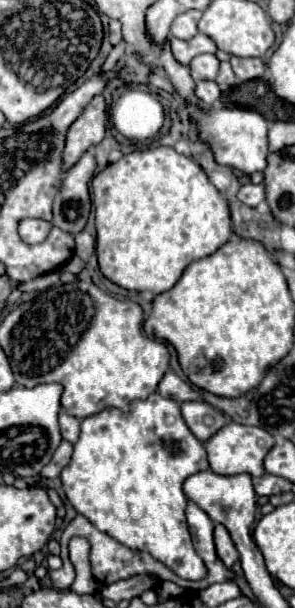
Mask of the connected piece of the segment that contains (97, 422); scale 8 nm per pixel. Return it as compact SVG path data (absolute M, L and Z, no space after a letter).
M155 392L147 400L135 400L127 410L105 408L93 416L83 418L79 440L73 444L69 466L65 466L61 472L61 482L63 490L67 490L67 500L71 506L89 518L89 522L101 532L113 536L133 550L149 552L183 580L203 580L205 564L191 544L185 520L187 498L181 486L187 476L207 468L207 452L183 422L179 404Z

